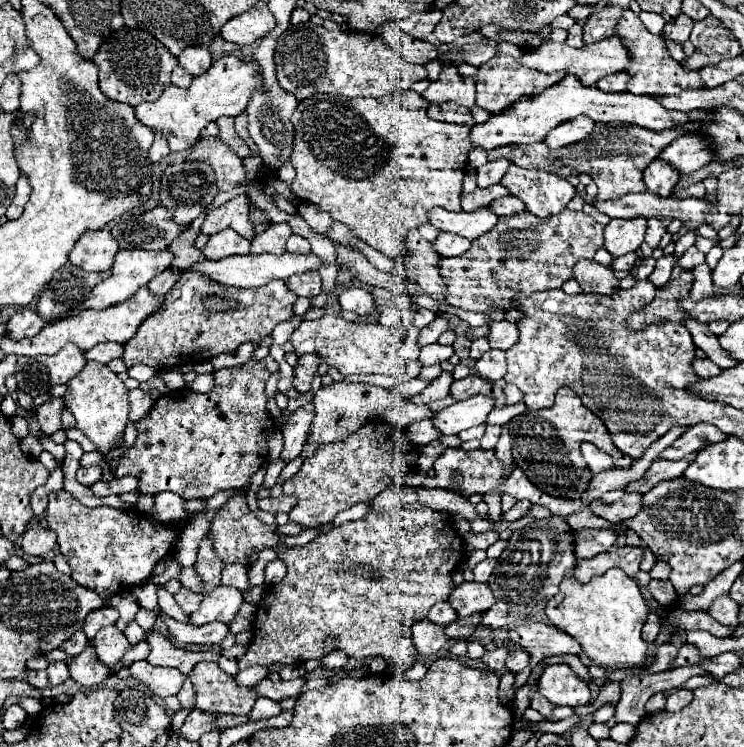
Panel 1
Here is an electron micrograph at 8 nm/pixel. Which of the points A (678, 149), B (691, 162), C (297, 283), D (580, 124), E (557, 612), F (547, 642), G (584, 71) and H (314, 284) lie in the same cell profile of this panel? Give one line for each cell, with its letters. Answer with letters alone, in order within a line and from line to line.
A B
C H
D
E
F
G

